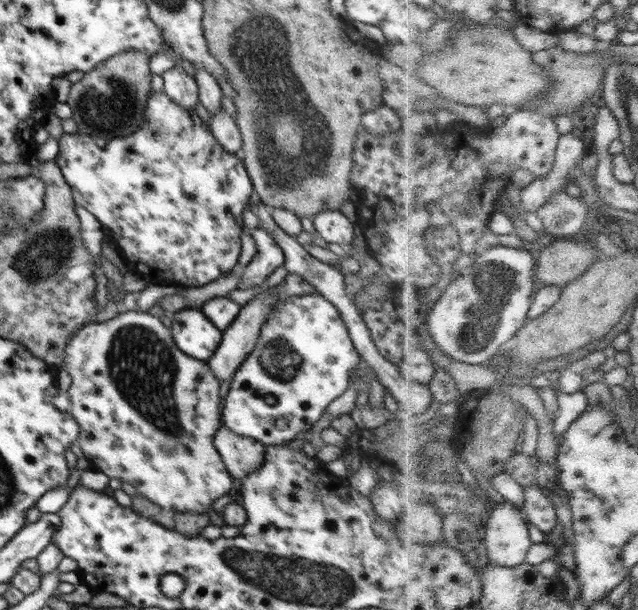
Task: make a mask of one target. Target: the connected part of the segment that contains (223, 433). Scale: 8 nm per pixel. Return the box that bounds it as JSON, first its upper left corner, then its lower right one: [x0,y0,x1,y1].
[213,424,265,480]

